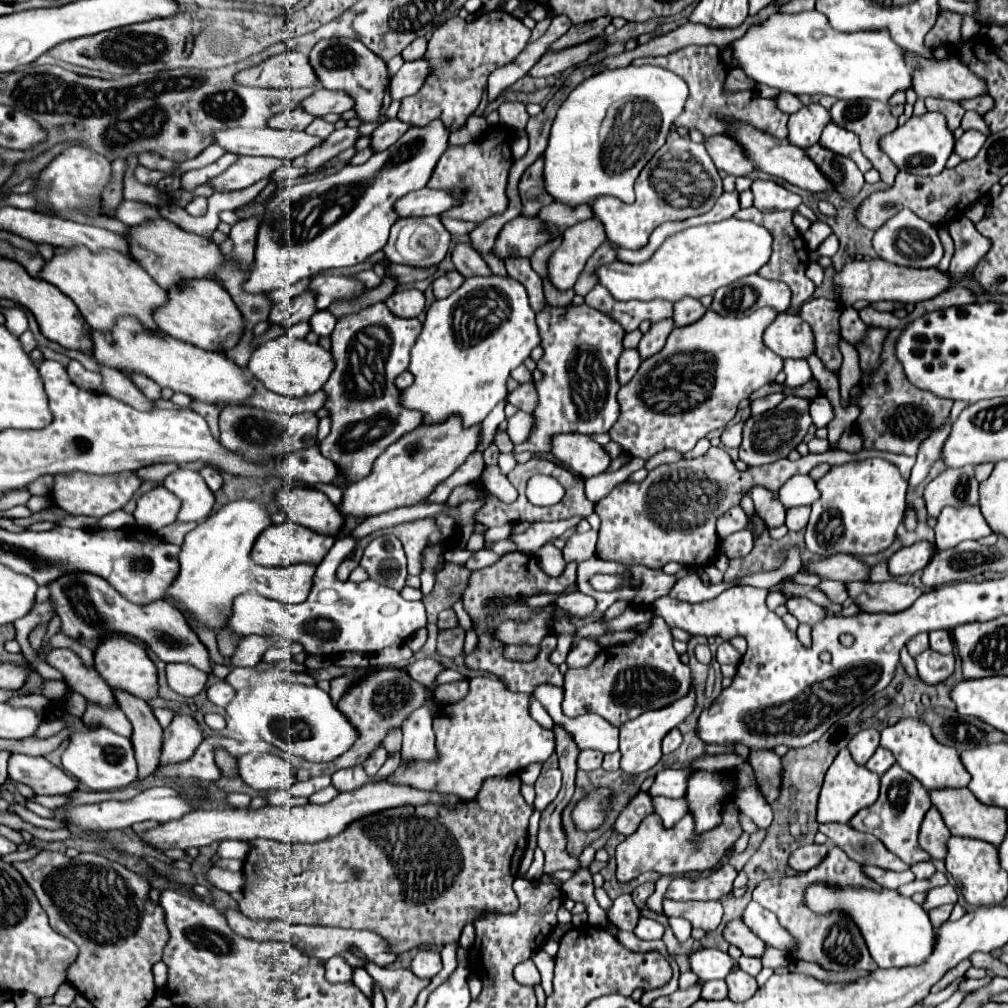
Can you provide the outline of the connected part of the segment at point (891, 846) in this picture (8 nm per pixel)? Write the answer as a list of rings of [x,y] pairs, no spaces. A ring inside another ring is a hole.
[[[895,763],[891,769],[887,769],[881,775],[881,795],[875,801],[875,807],[871,805],[871,807],[861,809],[859,813],[855,813],[855,817],[849,823],[851,823],[851,827],[855,827],[859,831],[875,835],[877,839],[883,841],[883,845],[889,851],[893,851],[897,857],[901,857],[907,865],[913,865],[917,861],[931,861],[931,857],[917,843],[917,833],[919,833],[921,821],[929,807],[931,807],[929,791],[911,773],[905,773],[905,769],[901,769],[901,765]],[[869,815],[879,817],[877,827],[869,827],[865,823],[865,817],[869,817]]]

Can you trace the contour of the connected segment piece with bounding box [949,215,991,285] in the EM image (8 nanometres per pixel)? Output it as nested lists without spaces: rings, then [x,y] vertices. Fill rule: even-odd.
[[[965,215],[955,217],[949,223],[949,233],[955,241],[955,255],[949,265],[949,277],[955,285],[961,275],[973,269],[987,255],[987,251],[991,249],[991,239],[981,237],[981,233]]]

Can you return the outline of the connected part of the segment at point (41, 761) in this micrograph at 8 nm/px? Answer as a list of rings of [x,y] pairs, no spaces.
[[[13,753],[9,757],[9,777],[29,785],[37,795],[65,795],[77,789],[77,781],[45,757]]]

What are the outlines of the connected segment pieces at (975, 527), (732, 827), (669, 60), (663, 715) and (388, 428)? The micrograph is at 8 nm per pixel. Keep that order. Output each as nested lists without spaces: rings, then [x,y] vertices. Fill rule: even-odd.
[[[977,505],[945,507],[937,517],[935,545],[939,551],[951,549],[965,539],[981,539],[991,535],[989,523],[983,519]]]
[[[727,801],[721,809],[721,823],[715,829],[709,829],[701,835],[695,833],[695,825],[693,825],[695,819],[691,813],[687,813],[679,823],[675,823],[669,829],[665,829],[659,815],[647,815],[641,821],[641,825],[637,827],[637,831],[631,833],[629,837],[625,837],[625,841],[621,841],[615,849],[617,879],[629,881],[645,871],[657,871],[661,875],[667,875],[667,873],[693,871],[693,869],[703,871],[703,869],[713,867],[721,859],[723,851],[733,841],[737,841],[741,835],[741,825],[737,821],[737,813],[739,813],[737,805],[733,801]]]
[[[689,45],[685,49],[669,53],[665,57],[649,57],[643,63],[661,65],[665,69],[671,69],[673,73],[679,73],[679,77],[683,77],[683,81],[689,85],[687,105],[685,105],[683,115],[675,121],[675,127],[697,129],[705,137],[713,137],[713,135],[727,133],[729,131],[727,119],[733,119],[737,123],[747,123],[761,133],[769,133],[775,137],[787,135],[787,117],[789,115],[781,113],[773,101],[761,97],[757,91],[745,91],[745,93],[735,93],[735,95],[723,93],[723,81],[727,75],[727,71],[725,71],[727,67],[723,65],[723,61],[719,57],[719,47],[715,47],[715,45],[705,45],[705,47]]]
[[[691,685],[689,693],[671,705],[655,711],[641,713],[641,717],[631,719],[621,725],[621,739],[619,739],[619,749],[621,749],[621,769],[629,775],[639,775],[649,771],[659,759],[661,759],[661,741],[663,737],[673,729],[679,727],[691,713],[695,711],[695,685]]]
[[[375,303],[361,309],[359,313],[341,317],[331,333],[331,353],[335,359],[335,369],[323,387],[323,391],[327,393],[325,409],[331,417],[331,431],[321,443],[321,453],[331,461],[341,461],[341,465],[349,465],[349,469],[353,469],[355,481],[367,477],[373,469],[375,459],[393,441],[413,431],[423,421],[421,411],[401,405],[401,391],[395,385],[395,379],[409,367],[409,339],[415,339],[417,323],[419,319],[397,317],[389,311],[385,303]]]

